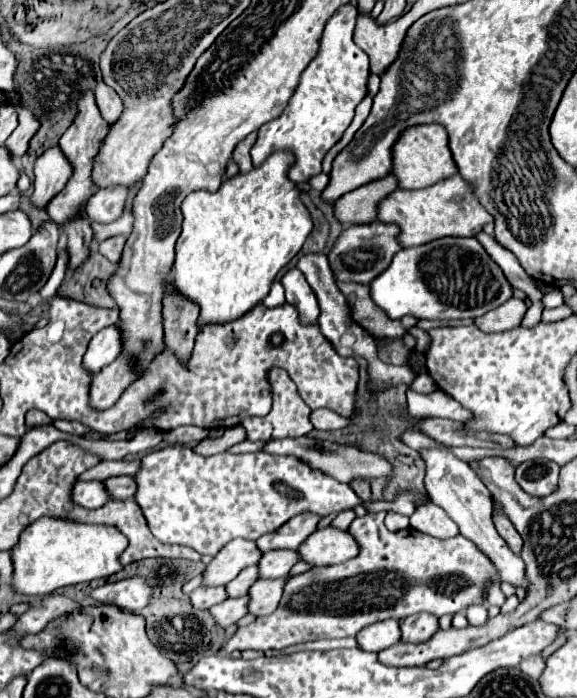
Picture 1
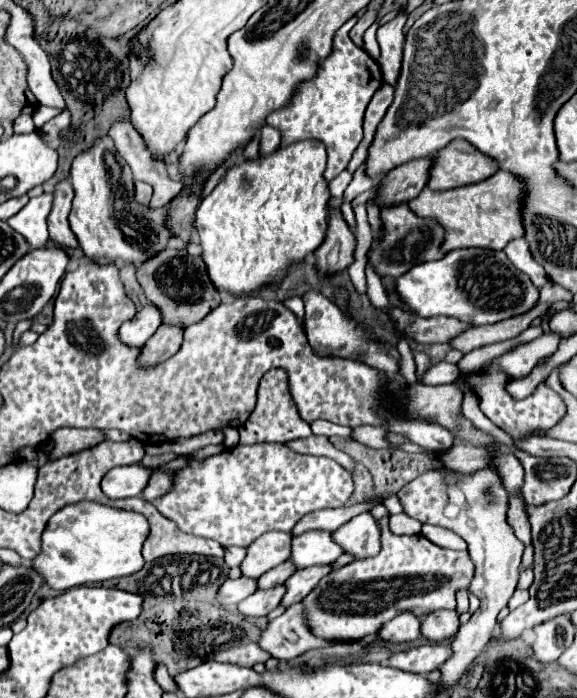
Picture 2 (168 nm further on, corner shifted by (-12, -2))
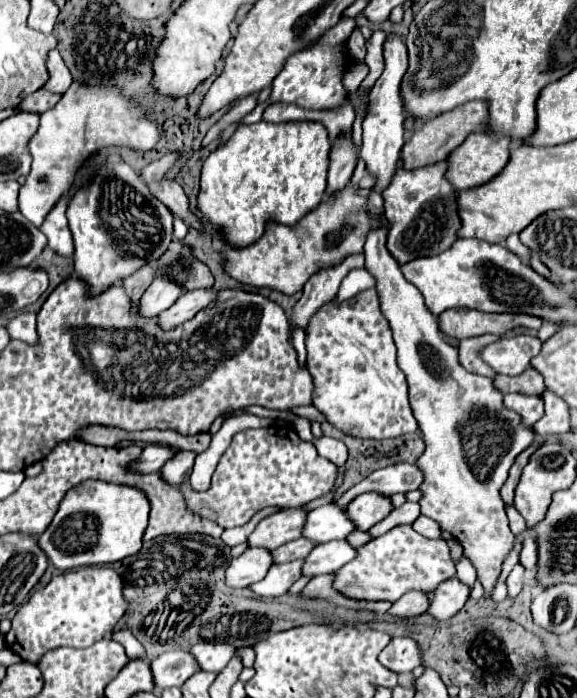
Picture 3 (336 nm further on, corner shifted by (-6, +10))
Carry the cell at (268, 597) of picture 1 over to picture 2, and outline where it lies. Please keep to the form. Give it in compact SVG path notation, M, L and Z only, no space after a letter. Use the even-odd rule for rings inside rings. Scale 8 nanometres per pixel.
M318 564L318 566L310 566L310 568L302 568L298 570L294 576L288 578L288 590L286 596L282 600L284 606L292 606L296 602L300 602L302 598L306 598L316 586L318 582L328 576L334 568L330 564Z

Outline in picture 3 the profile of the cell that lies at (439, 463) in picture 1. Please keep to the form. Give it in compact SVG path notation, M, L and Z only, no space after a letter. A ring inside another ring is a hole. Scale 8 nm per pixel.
M374 288L350 300L326 302L306 326L308 370L314 376L314 406L346 434L370 440L420 432L408 400L408 384L396 362L396 344Z

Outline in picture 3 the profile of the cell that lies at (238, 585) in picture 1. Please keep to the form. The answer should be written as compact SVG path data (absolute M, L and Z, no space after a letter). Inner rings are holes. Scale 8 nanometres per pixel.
M298 538L298 540L292 540L292 542L272 550L272 558L276 564L290 562L290 560L304 560L312 548L314 548L314 542L310 542L306 538Z

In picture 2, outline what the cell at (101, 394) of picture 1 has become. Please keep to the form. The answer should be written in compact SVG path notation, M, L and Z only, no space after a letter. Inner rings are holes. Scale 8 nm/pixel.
M162 324L156 330L156 334L142 346L140 362L144 366L154 366L158 362L168 360L180 350L182 334L184 334L184 328L174 326L174 324Z

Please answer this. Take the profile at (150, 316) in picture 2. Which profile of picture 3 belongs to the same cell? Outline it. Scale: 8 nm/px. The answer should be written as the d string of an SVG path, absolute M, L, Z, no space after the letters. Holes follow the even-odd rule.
M158 278L142 294L142 298L138 302L138 314L142 318L154 318L160 312L164 312L166 308L170 308L180 294L182 294L182 290L178 288L178 284L174 284L166 278Z

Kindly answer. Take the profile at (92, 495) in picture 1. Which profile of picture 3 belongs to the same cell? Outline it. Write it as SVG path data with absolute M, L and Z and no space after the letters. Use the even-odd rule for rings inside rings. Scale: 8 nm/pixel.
M148 444L148 446L142 450L140 458L134 460L134 464L130 464L130 472L142 472L142 474L146 474L146 472L158 472L158 470L162 468L162 464L164 464L170 456L174 456L176 452L178 452L178 450L168 448L168 446Z

